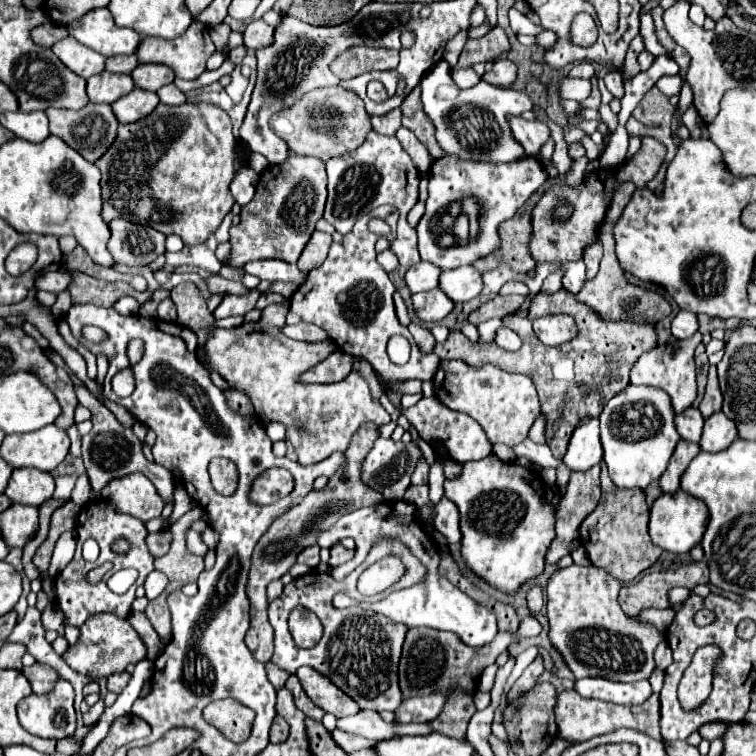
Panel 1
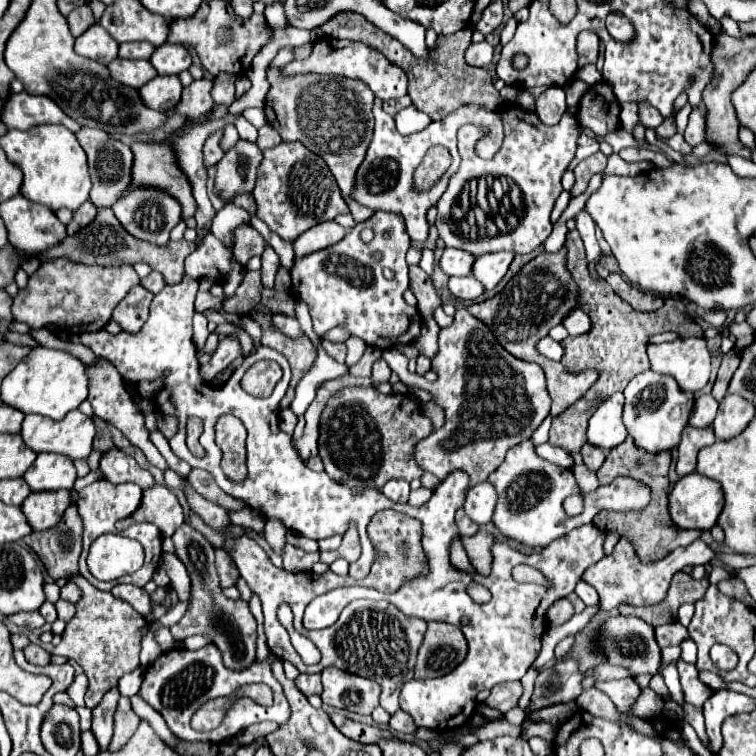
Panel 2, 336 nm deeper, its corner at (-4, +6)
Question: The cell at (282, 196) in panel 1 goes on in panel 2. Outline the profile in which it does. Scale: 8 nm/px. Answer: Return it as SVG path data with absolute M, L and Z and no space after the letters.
M281 142L279 146L263 152L253 198L257 202L257 218L287 242L295 240L319 222L333 220L337 214L349 212L325 160L307 150L301 142Z

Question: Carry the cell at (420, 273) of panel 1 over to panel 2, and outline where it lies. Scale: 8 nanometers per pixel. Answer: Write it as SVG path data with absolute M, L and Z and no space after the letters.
M445 248L443 256L439 260L439 266L449 276L469 276L473 262L475 262L473 254L465 252L465 250L457 250L457 248Z

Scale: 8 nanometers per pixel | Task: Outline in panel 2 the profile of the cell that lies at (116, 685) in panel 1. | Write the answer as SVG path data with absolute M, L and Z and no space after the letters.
M113 688L103 696L101 704L97 708L93 708L91 732L95 734L101 750L107 750L109 740L113 736L113 714L115 714L117 702L119 702L119 690Z

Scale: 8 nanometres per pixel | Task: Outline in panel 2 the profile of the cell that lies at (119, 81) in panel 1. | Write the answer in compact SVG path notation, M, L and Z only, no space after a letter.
M115 58L109 64L109 72L117 82L121 82L125 86L131 86L131 88L141 88L157 76L157 70L153 68L153 64L149 60Z

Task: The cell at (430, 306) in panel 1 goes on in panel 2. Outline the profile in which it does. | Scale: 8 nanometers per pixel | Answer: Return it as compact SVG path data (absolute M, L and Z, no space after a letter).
M455 276L455 278L451 278L449 290L459 300L475 300L485 292L483 284L475 276L463 276L463 278Z

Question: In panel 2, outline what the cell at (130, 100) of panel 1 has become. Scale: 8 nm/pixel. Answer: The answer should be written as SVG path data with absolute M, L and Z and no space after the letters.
M157 76L143 88L139 88L143 102L153 110L171 110L181 100L179 76Z

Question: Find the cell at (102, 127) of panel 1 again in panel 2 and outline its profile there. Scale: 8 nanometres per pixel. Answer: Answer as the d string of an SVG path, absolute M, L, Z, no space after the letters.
M81 128L77 134L77 140L81 144L81 148L87 154L87 162L89 162L89 174L91 174L91 196L89 200L97 206L97 208L111 208L117 200L121 200L131 184L131 168L133 168L133 152L129 146L113 140L107 132L99 130L99 128Z

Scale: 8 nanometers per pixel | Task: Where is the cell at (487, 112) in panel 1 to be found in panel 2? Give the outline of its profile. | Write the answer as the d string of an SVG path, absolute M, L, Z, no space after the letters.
M547 88L535 102L535 112L541 118L541 122L548 126L553 126L561 120L563 112L567 110L565 106L565 90L563 88Z

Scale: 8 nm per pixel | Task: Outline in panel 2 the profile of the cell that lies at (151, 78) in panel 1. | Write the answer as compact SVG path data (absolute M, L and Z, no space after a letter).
M163 44L159 46L151 62L159 74L179 74L191 66L191 54L183 44Z

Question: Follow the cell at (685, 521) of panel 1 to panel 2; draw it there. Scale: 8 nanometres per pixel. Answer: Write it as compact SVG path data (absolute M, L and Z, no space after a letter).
M699 472L683 476L669 492L669 514L683 530L711 530L723 504L721 484Z

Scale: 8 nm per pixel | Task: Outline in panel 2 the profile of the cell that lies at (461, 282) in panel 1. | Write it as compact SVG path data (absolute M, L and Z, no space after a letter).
M515 252L483 254L473 264L473 276L477 276L477 280L481 280L481 284L485 284L487 290L491 290L501 282L513 258L515 258Z

